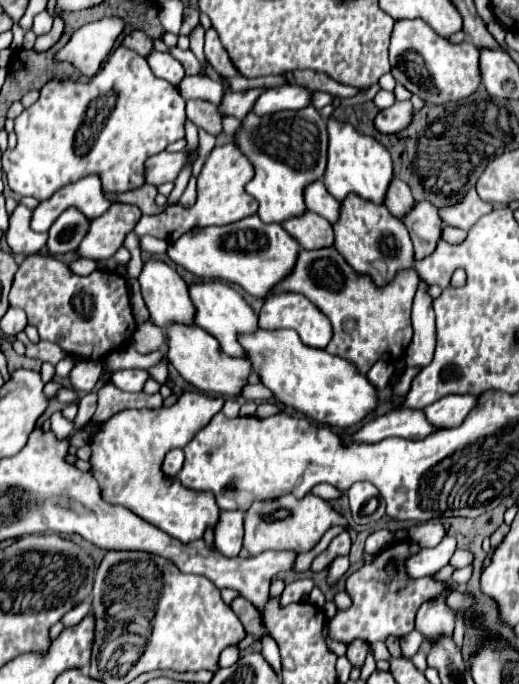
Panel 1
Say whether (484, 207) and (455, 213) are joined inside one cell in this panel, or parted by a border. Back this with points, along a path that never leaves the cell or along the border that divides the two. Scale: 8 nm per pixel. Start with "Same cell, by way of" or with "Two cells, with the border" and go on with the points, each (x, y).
Same cell, by way of (477, 204)

